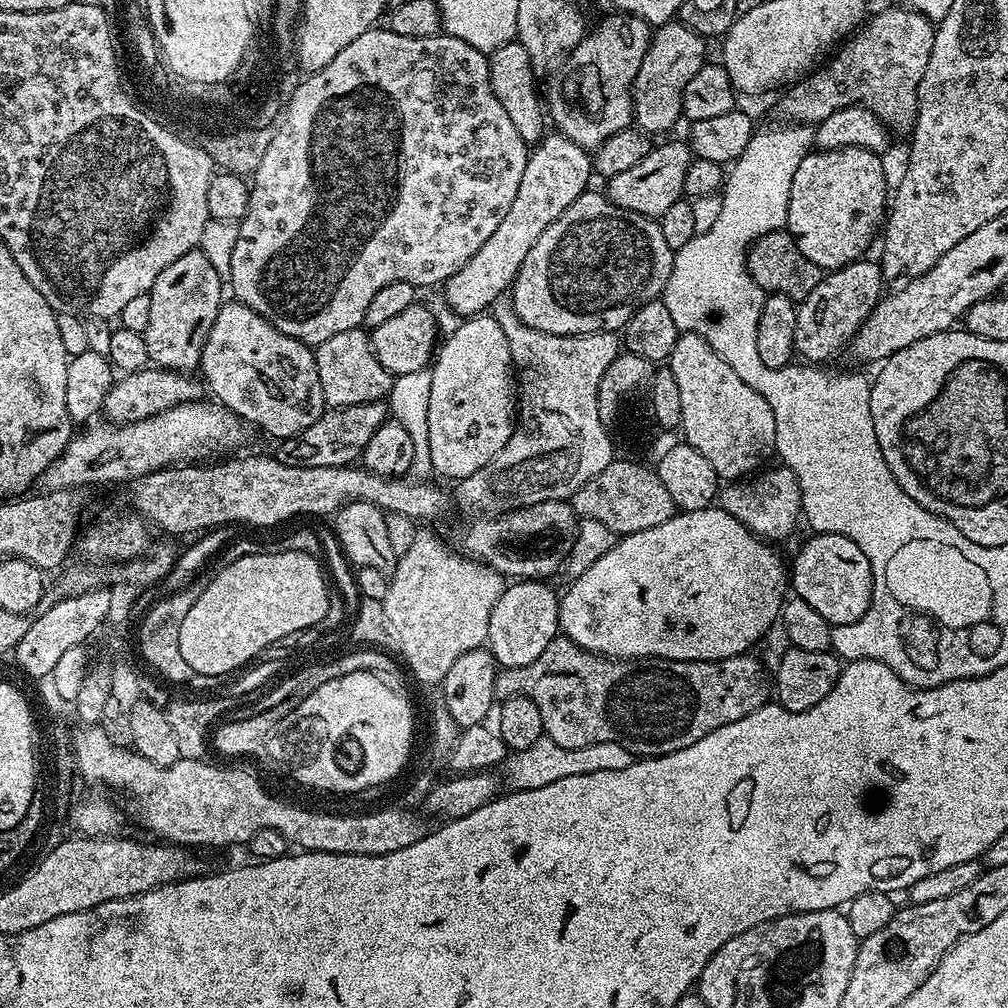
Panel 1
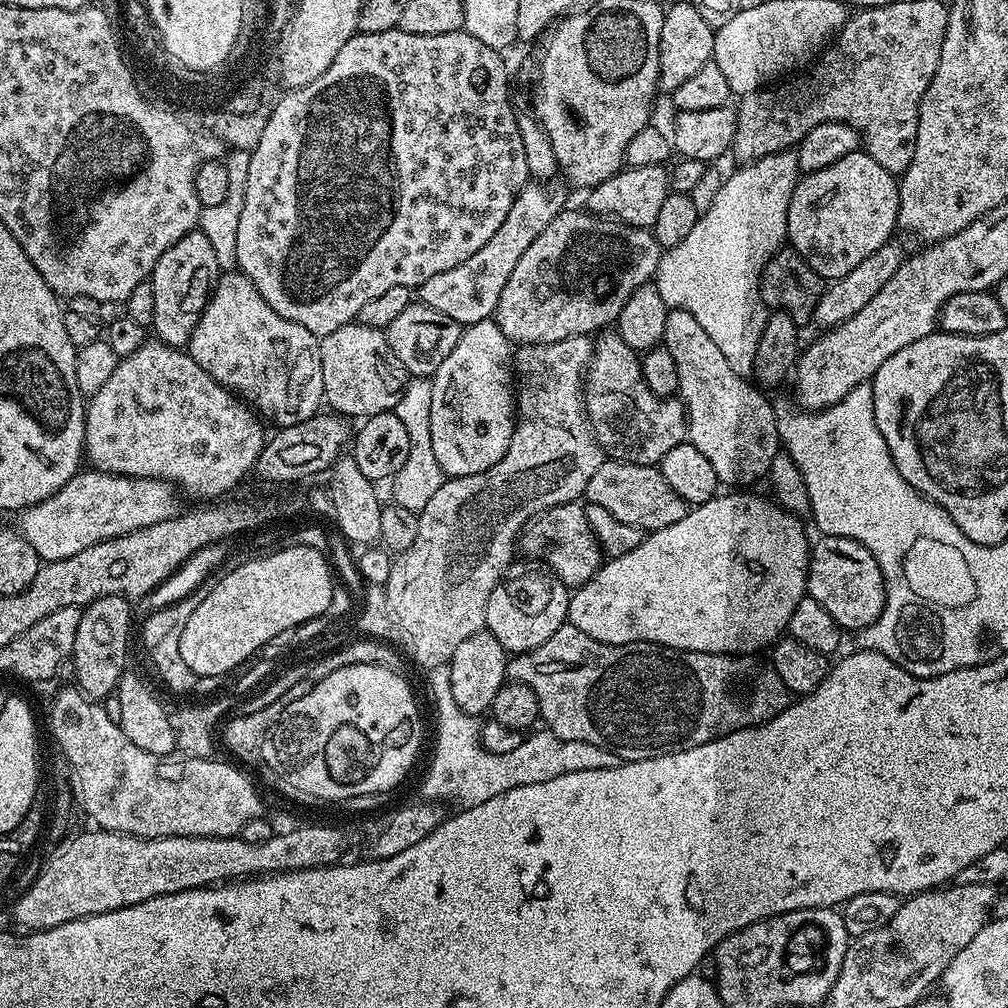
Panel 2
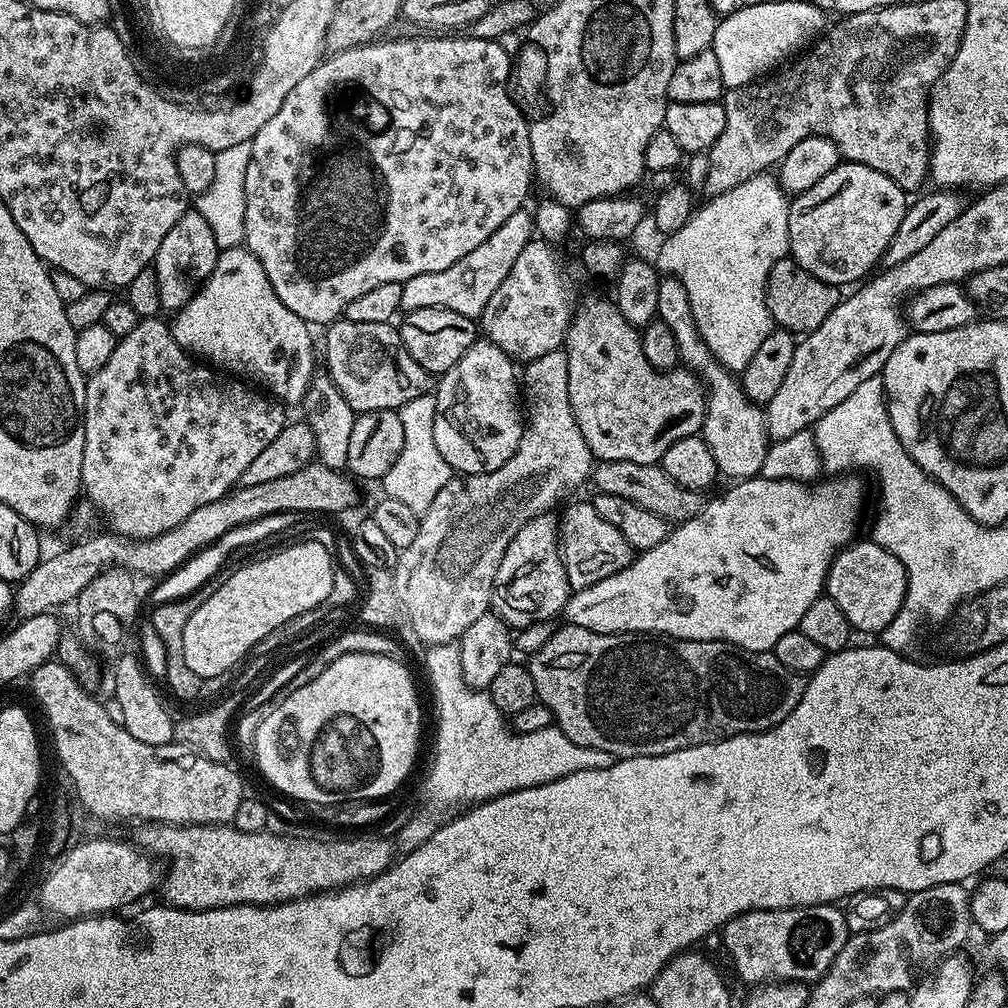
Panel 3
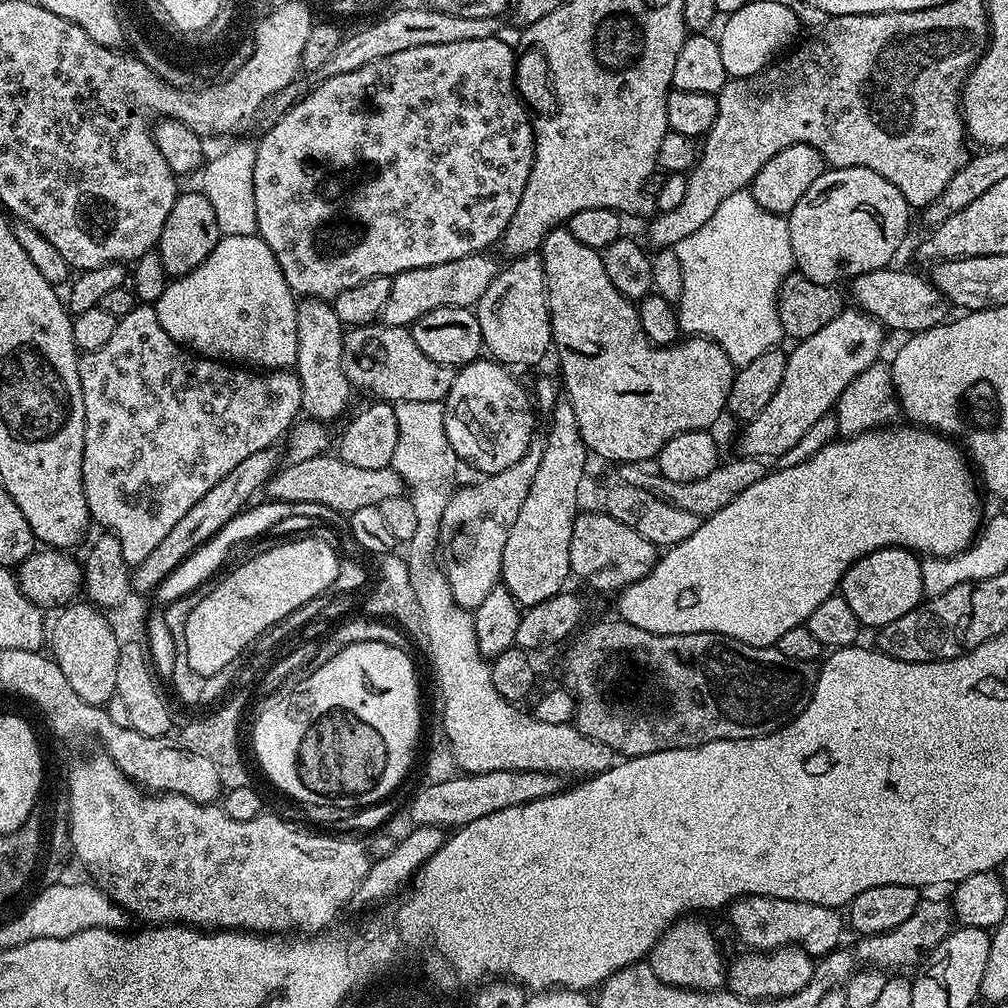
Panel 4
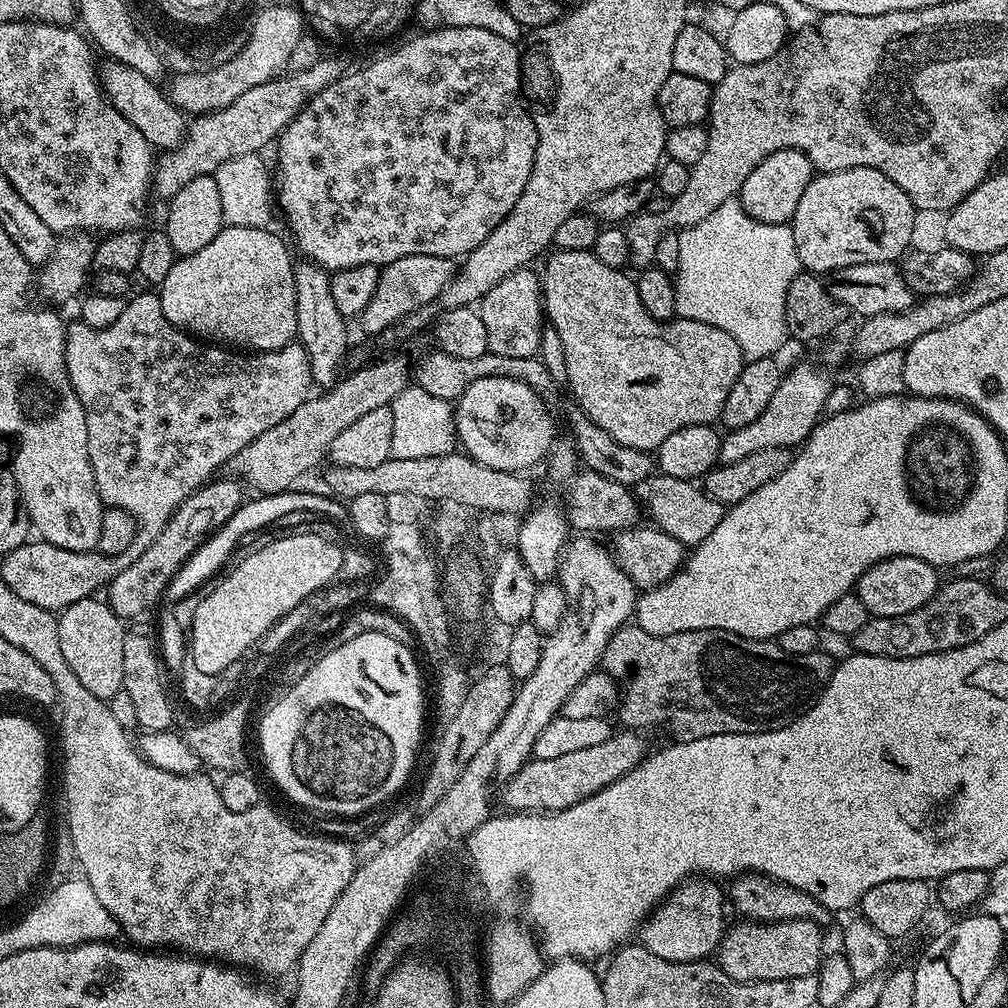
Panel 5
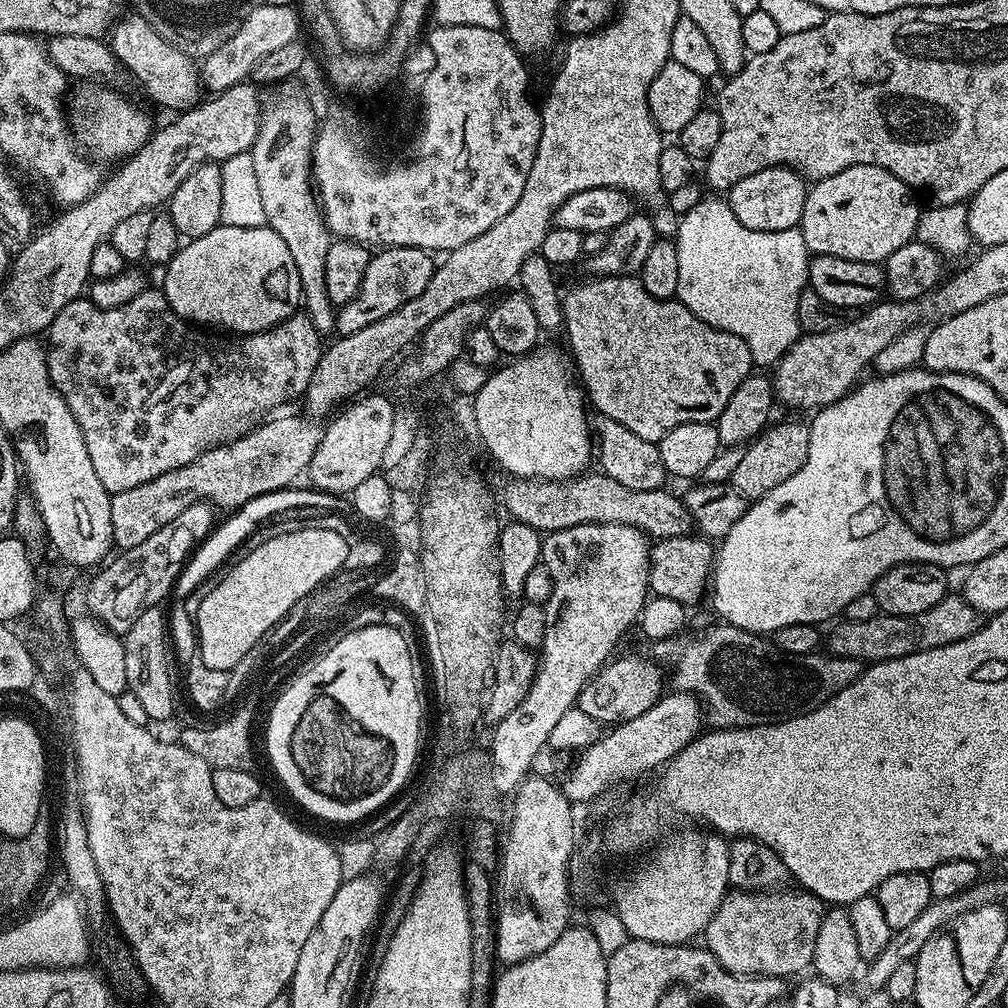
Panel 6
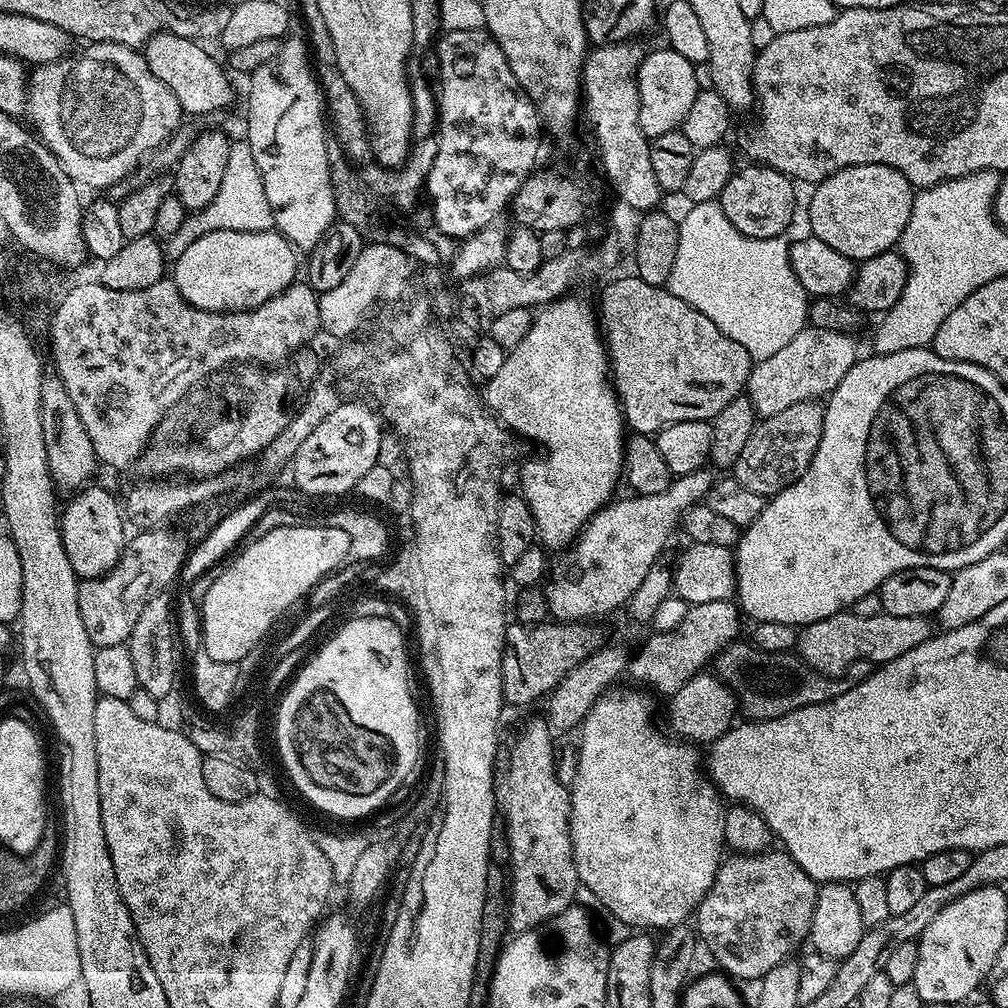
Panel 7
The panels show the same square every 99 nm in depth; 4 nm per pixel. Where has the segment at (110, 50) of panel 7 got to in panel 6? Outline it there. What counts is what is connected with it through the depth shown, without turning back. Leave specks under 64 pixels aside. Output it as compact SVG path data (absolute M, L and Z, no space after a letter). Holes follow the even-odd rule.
M84 82L79 87L76 93L71 93L66 104L66 115L77 145L100 162L120 162L133 156L154 131L151 118L138 105L131 104L122 93L111 92L108 89L111 87L96 82Z

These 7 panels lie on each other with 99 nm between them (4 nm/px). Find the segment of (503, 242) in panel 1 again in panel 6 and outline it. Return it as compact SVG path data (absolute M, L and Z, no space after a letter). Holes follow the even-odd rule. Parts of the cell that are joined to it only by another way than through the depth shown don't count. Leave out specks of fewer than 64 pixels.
M385 248L377 251L366 266L366 274L362 278L362 286L358 294L354 294L350 302L339 305L335 331L340 336L354 334L370 326L370 322L378 322L378 318L386 318L386 314L394 314L398 306L406 306L410 298L418 298L418 294L428 289L435 269L433 257L423 252L421 248Z

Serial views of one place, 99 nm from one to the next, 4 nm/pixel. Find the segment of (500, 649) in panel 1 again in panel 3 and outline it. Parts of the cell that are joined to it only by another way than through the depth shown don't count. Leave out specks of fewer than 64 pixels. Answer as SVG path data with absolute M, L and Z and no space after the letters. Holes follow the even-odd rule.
M549 510L526 522L522 530L514 534L510 546L506 546L506 554L502 554L502 562L498 562L498 574L494 578L491 607L496 615L508 623L509 628L519 630L535 624L544 624L551 616L559 617L569 595L566 566L560 557L560 521L555 511Z

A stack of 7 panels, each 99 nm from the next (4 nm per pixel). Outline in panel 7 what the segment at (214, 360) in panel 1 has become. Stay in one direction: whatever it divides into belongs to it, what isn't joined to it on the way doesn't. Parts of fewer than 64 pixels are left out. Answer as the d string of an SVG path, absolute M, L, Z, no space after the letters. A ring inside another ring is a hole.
M214 230L198 238L182 254L175 257L176 269L171 269L170 279L177 290L186 298L190 306L207 312L246 312L250 308L270 302L270 298L282 293L297 283L296 276L297 249L293 248L284 235L275 230L266 232L243 232L242 230Z

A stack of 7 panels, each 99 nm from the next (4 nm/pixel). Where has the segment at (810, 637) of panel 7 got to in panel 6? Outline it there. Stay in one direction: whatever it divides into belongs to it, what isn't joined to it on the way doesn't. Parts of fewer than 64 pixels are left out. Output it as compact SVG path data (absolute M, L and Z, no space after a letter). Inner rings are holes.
M949 594L938 602L938 606L930 606L922 614L913 616L885 616L878 614L870 618L870 622L850 622L844 620L833 630L827 633L826 648L834 656L854 658L868 664L878 664L882 660L902 658L906 654L914 654L921 650L930 650L938 646L950 646L950 642L958 642L962 638L970 638L976 629L981 627L982 616L966 602L963 595Z

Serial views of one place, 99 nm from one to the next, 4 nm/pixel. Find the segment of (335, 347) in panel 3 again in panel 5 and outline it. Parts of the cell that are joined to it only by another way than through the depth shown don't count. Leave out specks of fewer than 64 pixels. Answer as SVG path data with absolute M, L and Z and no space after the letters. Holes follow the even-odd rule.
M433 350L420 362L417 370L415 367L414 378L417 387L426 390L428 394L443 400L454 402L480 377L506 377L512 381L522 381L530 386L541 396L547 396L552 391L557 391L558 386L550 376L550 372L543 366L538 356L530 358L513 358L506 355L487 352L476 359L456 358L439 350ZM417 378L417 380L416 380Z

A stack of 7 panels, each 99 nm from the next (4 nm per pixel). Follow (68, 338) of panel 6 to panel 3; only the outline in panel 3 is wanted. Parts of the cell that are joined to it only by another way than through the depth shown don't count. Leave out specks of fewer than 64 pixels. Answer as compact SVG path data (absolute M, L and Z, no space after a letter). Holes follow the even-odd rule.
M160 318L137 319L134 330L130 330L130 334L117 339L114 354L110 354L106 366L102 366L102 370L91 373L86 380L84 449L82 450L80 483L87 491L89 488L92 492L116 492L117 522L124 528L140 528L138 536L141 540L148 540L151 536L157 536L178 526L178 522L182 522L182 518L190 518L190 514L194 514L194 510L198 510L198 506L206 506L210 502L228 495L233 488L240 484L246 466L250 466L250 462L254 462L254 457L262 450L266 450L266 446L270 446L270 442L274 442L274 438L278 438L278 434L282 434L286 423L286 417L284 417L286 408L279 400L249 386L243 379L221 374L215 367L193 358L174 339L171 327L165 321L163 324L162 321L163 319Z

